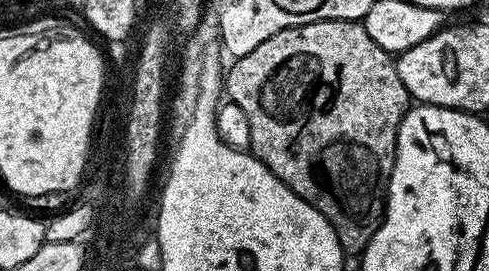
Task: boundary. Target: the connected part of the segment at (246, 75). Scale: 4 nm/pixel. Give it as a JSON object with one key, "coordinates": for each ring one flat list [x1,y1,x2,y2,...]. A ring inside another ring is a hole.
{"coordinates":[[311,22,294,28,286,28,270,40,262,40,254,52,246,52,246,56,235,59,232,67,226,70,226,94,231,102,238,104,242,112,246,112,246,120,250,123,250,152,267,170,282,184,286,184,306,204,310,204,322,217,336,229,336,235,345,254,356,253,363,255,364,249,370,244,374,232,378,232,384,220,384,211,388,201,388,181,396,159,396,137,405,114,410,109,410,95,406,84,402,84,402,76,398,76,398,68,393,55,378,48,374,40,370,40,370,32,360,22]]}

